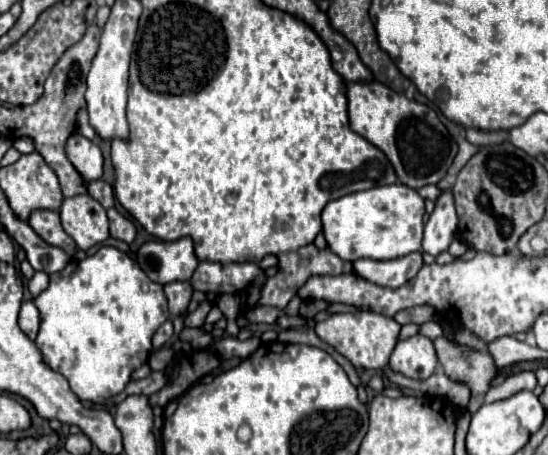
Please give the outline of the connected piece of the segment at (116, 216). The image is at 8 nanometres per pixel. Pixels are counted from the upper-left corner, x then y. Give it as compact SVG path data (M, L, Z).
M108 209L109 232L114 239L132 243L136 237L136 227L132 225L130 219L120 215L116 209Z

